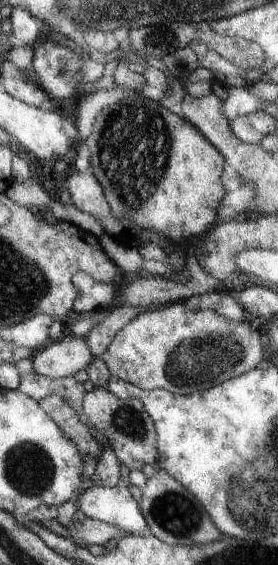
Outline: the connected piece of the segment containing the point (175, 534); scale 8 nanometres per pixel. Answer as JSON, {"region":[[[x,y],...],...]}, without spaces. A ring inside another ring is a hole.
{"region":[[[155,468],[153,476],[145,482],[141,492],[143,492],[143,496],[139,500],[139,510],[147,524],[147,532],[151,536],[155,536],[157,540],[161,540],[169,546],[187,546],[189,548],[189,546],[219,542],[219,538],[223,538],[223,534],[211,522],[209,514],[197,502],[197,498],[185,486],[181,486],[175,478],[171,478],[165,470]]]}

